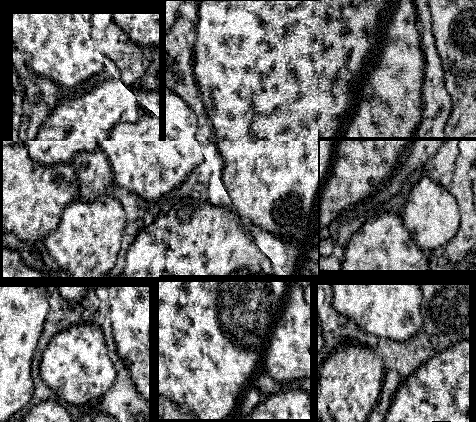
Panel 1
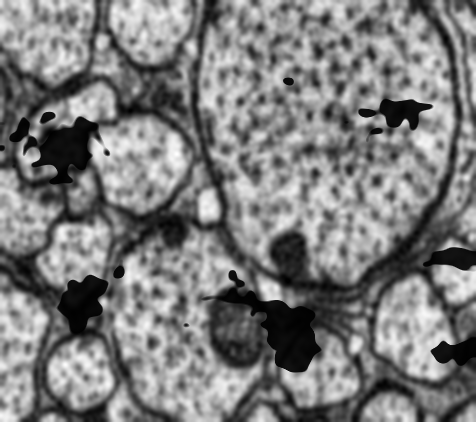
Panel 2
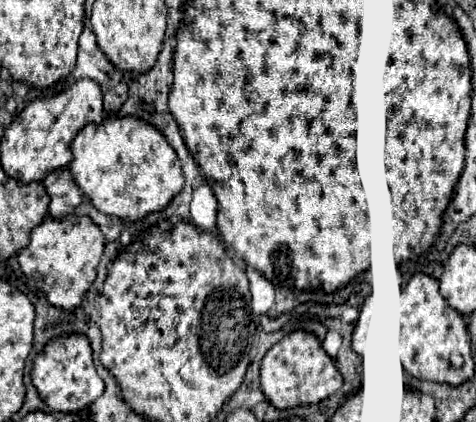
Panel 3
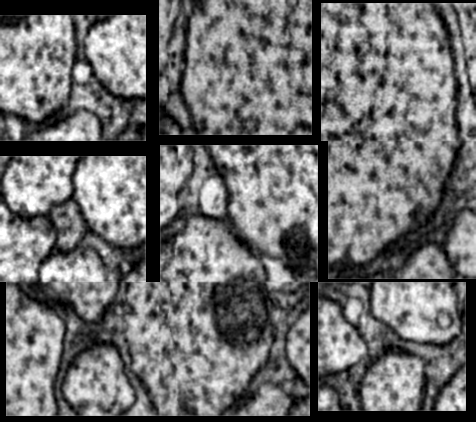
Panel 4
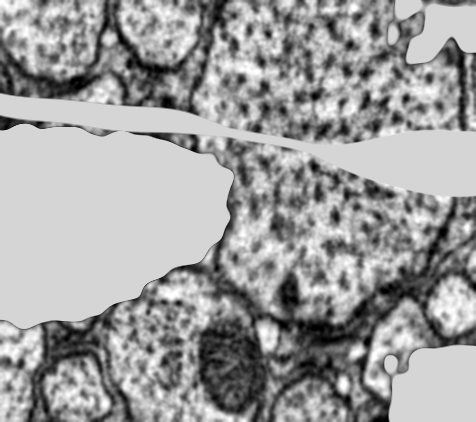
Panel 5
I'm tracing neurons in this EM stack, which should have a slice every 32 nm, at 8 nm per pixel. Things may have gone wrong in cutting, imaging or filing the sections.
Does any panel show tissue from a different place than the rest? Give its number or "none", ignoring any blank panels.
none

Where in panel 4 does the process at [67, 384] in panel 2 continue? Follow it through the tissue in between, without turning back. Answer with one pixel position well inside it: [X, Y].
[96, 384]

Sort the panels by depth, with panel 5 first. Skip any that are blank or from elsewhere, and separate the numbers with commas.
5, 3, 4, 1, 2

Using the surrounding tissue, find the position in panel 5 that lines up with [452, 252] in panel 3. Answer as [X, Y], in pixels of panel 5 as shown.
[440, 277]

